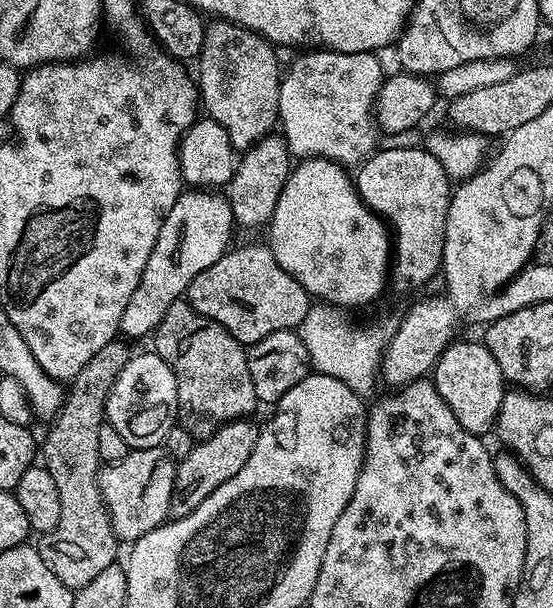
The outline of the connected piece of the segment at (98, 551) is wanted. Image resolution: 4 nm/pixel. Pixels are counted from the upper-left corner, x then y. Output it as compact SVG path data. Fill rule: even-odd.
M116 338L88 358L88 366L69 381L62 408L49 421L46 441L40 444L41 459L42 456L46 459L44 466L56 478L60 493L60 522L56 522L53 530L41 533L42 541L37 541L36 547L48 570L71 590L88 586L96 574L119 559L120 541L114 535L110 511L100 494L98 473L104 464L100 458L100 426L104 422L108 394L132 355L132 349L125 343L129 344L125 339Z

